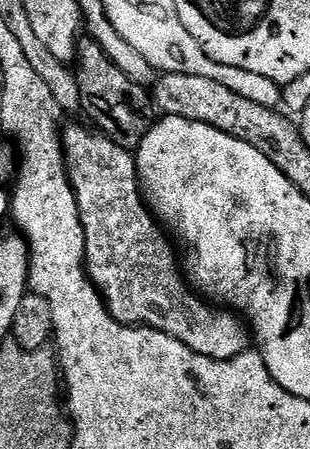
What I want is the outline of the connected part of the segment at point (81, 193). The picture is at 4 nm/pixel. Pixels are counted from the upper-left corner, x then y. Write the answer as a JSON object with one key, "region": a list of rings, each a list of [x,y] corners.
{"region":[[[78,124],[65,125],[61,131],[62,149],[66,156],[70,185],[76,194],[81,224],[84,226],[87,276],[106,301],[106,308],[112,318],[121,324],[154,328],[184,342],[184,346],[196,350],[196,354],[204,354],[213,360],[231,360],[247,352],[252,344],[251,329],[233,311],[207,302],[190,287],[180,267],[179,257],[178,260],[174,257],[173,246],[166,240],[158,240],[154,249],[146,252],[142,245],[146,240],[146,228],[150,232],[159,231],[160,225],[154,213],[147,208],[142,195],[135,153],[121,147],[110,137],[87,128]]]}

